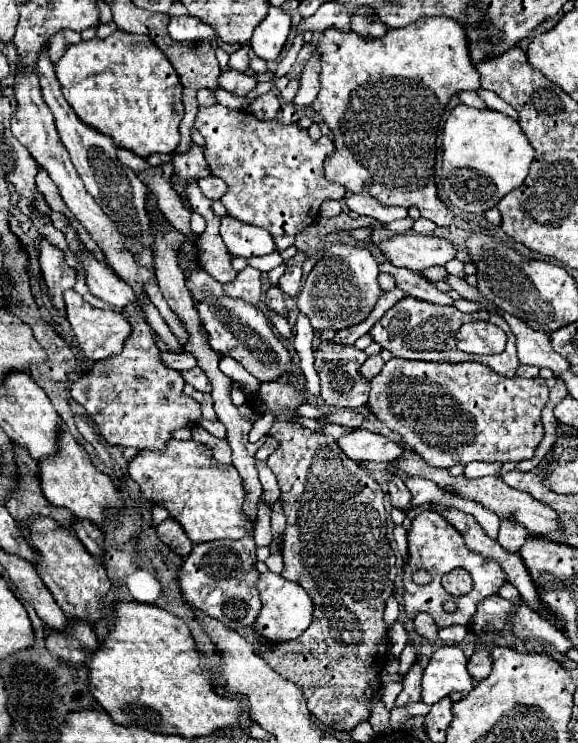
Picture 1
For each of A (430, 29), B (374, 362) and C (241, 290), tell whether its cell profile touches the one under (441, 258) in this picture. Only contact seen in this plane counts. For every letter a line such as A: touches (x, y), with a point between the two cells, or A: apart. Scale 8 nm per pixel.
A: touches (430, 220)
B: apart
C: apart

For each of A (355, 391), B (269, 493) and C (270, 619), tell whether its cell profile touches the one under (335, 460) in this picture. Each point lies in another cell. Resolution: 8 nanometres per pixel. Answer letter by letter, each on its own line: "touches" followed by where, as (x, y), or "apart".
A: apart
B: touches (276, 479)
C: touches (303, 630)

